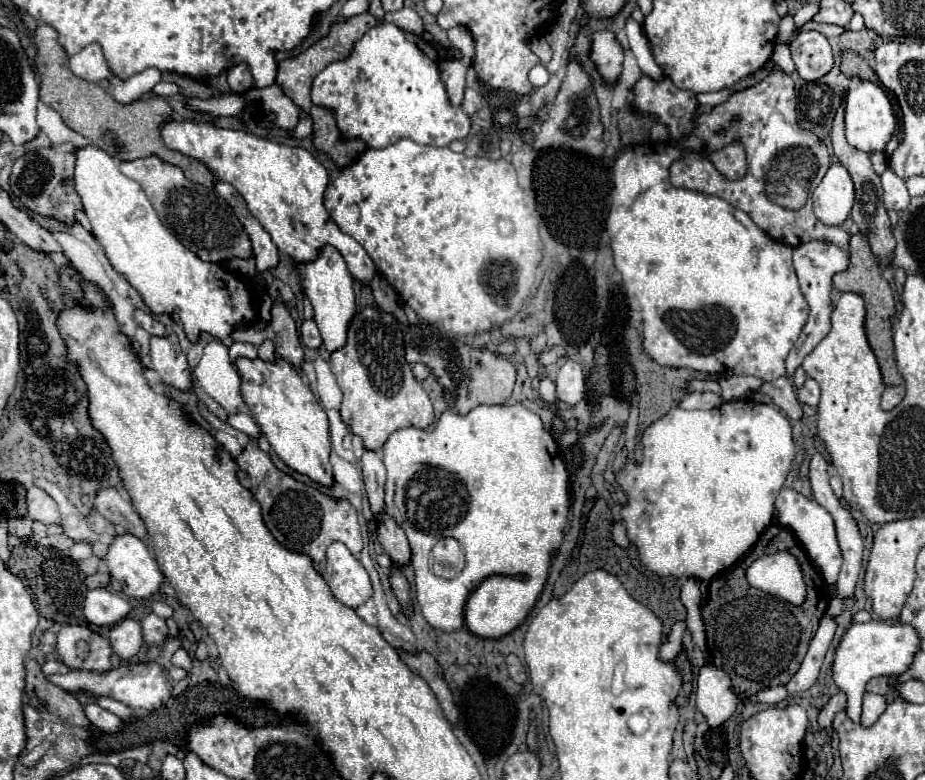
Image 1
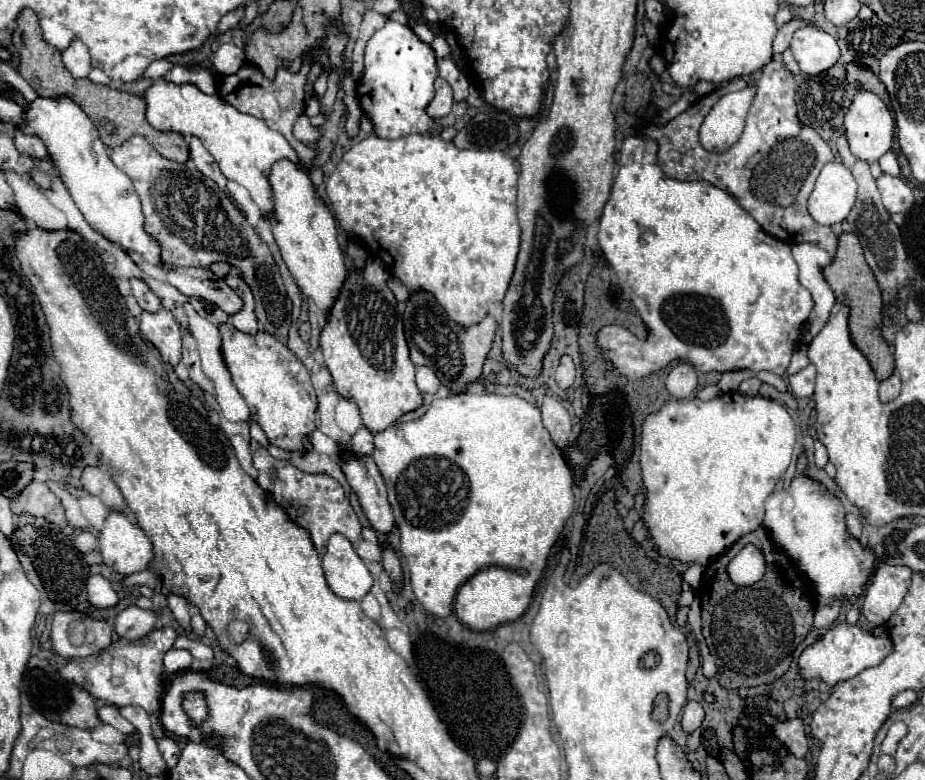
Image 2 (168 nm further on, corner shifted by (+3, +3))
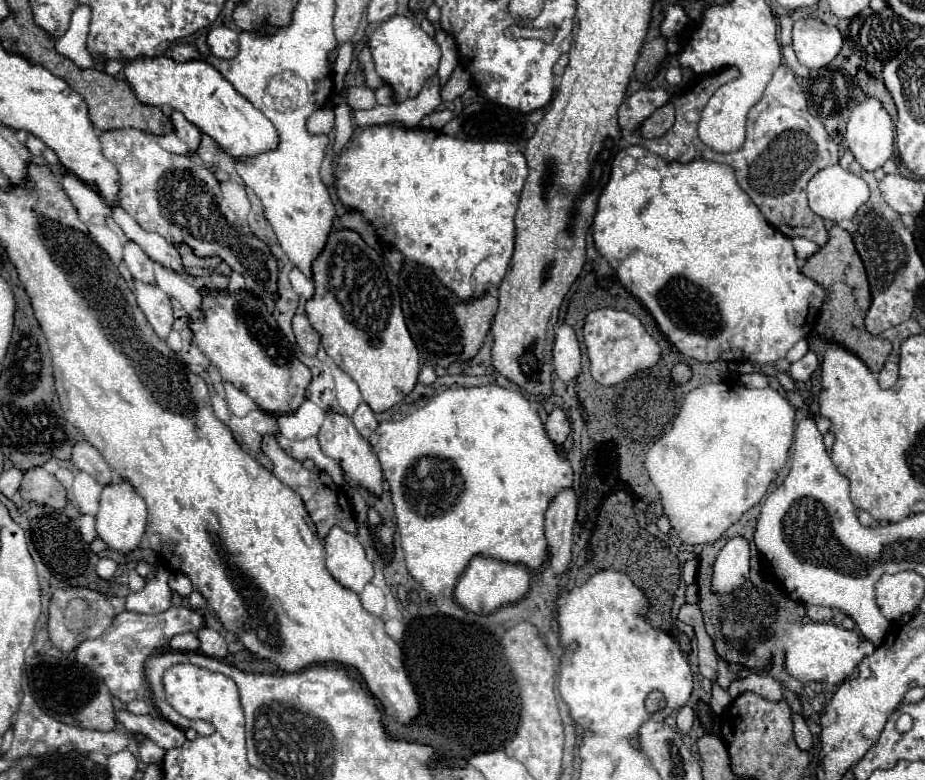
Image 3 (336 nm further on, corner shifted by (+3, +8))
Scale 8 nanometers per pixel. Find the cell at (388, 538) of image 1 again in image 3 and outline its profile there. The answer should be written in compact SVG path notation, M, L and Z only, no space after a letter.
M327 411L325 423L323 423L323 427L321 427L321 431L319 431L317 437L319 437L319 445L321 445L323 453L325 453L327 457L335 459L335 461L341 465L343 473L345 473L349 479L353 479L355 483L359 483L361 487L369 489L369 491L375 493L375 495L381 495L381 493L383 493L381 463L379 463L379 459L373 455L369 441L363 439L363 437L357 433L353 421L351 421L347 415L341 415L341 413L335 413L335 411Z

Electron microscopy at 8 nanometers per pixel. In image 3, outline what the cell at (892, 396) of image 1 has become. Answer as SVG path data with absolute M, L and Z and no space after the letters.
M887 361L885 365L883 365L883 369L879 371L879 375L877 375L877 379L879 379L879 385L883 387L883 389L889 389L889 387L893 387L895 383L897 383L897 371L899 371L899 367L895 365L895 363L891 363L891 361Z

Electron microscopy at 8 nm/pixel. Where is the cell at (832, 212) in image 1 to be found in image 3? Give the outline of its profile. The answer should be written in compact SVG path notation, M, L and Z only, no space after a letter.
M831 165L809 181L807 195L813 213L839 223L853 219L857 209L869 199L869 185L851 171Z

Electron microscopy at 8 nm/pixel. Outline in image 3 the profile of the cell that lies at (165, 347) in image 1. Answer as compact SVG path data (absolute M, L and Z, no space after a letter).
M133 279L133 285L135 285L137 305L147 315L155 333L161 339L167 339L167 335L173 327L173 309L171 309L169 295L163 293L157 285L143 283L143 281L137 281L137 279Z

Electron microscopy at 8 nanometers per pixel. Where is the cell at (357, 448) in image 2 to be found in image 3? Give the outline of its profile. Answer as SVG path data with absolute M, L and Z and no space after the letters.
M361 403L361 405L357 407L357 411L353 413L351 421L353 421L353 425L357 427L357 431L361 433L361 437L365 437L365 439L367 439L367 437L375 431L375 427L379 425L375 413L369 409L367 403Z

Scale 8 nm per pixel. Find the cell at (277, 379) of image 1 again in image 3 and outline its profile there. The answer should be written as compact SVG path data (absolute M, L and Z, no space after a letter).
M201 289L201 299L203 299L201 317L189 319L189 329L193 333L195 345L205 353L205 357L211 361L211 365L215 365L219 369L219 373L225 381L233 383L237 389L247 393L261 409L293 413L305 399L305 389L311 381L311 373L295 357L291 343L285 339L285 335L277 327L265 301L251 295L249 291L237 291L231 295L231 293L223 293L219 289Z

